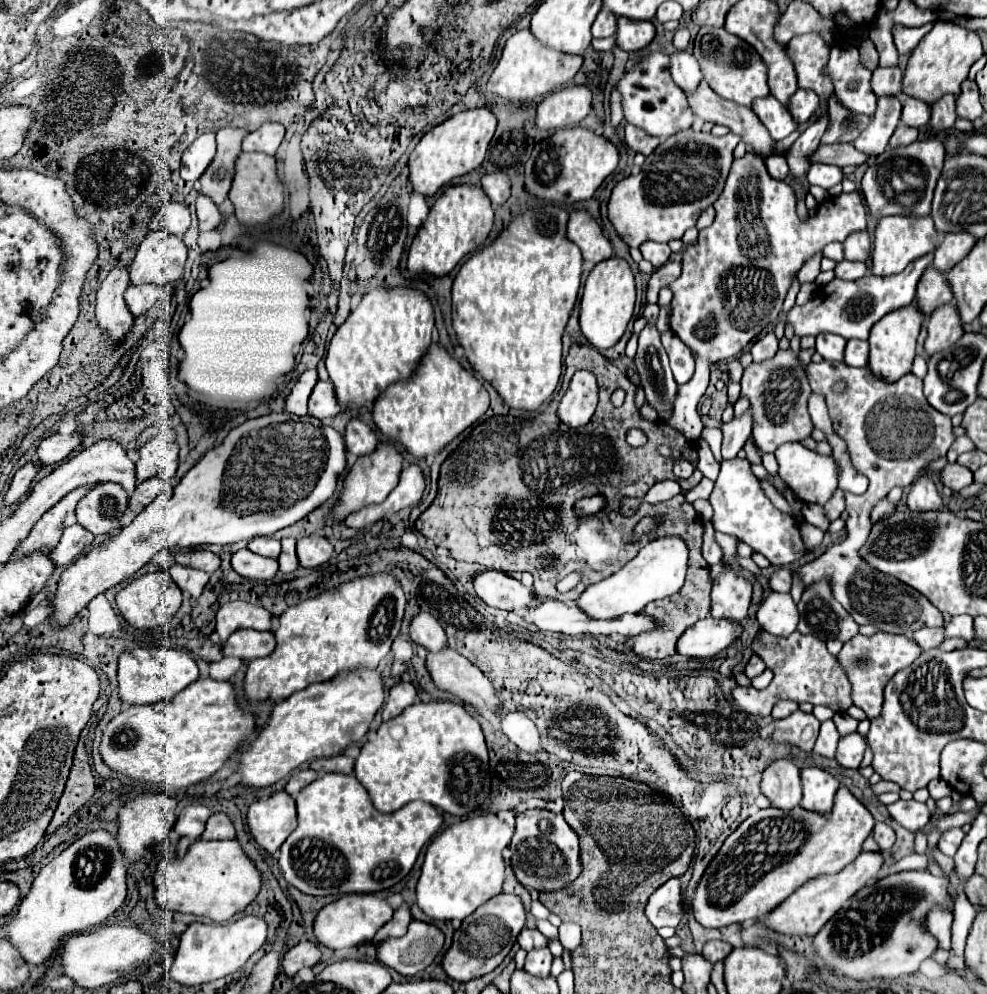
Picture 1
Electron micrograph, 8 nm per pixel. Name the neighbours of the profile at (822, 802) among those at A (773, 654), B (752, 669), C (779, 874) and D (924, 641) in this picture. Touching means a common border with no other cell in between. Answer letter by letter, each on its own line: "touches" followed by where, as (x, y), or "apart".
A: apart
B: apart
C: touches (818, 812)
D: apart

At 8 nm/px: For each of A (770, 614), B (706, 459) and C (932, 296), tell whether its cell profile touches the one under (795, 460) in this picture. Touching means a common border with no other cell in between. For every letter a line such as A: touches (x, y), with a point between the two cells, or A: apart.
A: apart
B: apart
C: apart

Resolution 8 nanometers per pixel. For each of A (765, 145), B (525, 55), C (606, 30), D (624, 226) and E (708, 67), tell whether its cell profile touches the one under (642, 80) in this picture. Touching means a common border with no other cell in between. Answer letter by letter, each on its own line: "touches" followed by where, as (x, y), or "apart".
A: touches (690, 107)
B: apart
C: apart
D: touches (676, 134)
E: apart

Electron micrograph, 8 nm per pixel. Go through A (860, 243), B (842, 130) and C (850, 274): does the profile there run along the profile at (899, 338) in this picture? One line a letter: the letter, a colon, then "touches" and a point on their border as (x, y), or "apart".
A: apart
B: apart
C: apart

